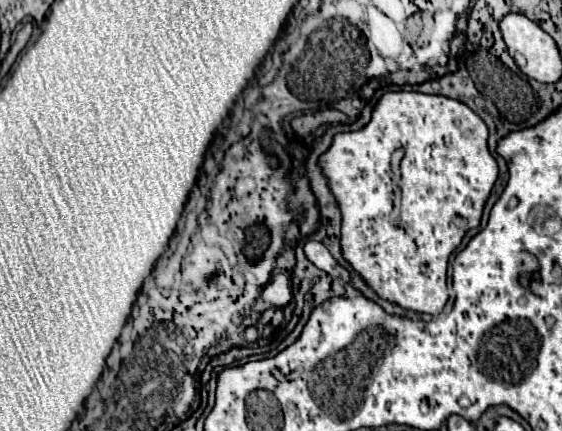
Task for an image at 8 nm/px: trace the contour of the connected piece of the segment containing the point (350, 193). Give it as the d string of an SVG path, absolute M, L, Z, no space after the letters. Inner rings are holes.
M399 91L387 93L379 99L373 111L373 119L367 127L363 127L361 131L335 135L331 149L321 155L319 163L325 177L329 179L329 187L337 197L343 215L343 257L353 265L357 273L363 275L363 279L379 293L379 297L417 313L441 313L449 297L445 283L449 257L461 245L465 233L481 223L483 207L497 181L499 167L495 157L489 153L487 137L489 129L485 127L483 119L461 101L447 99L443 95ZM397 149L403 149L397 183L401 191L401 227L395 227L391 221L395 199L391 155Z

